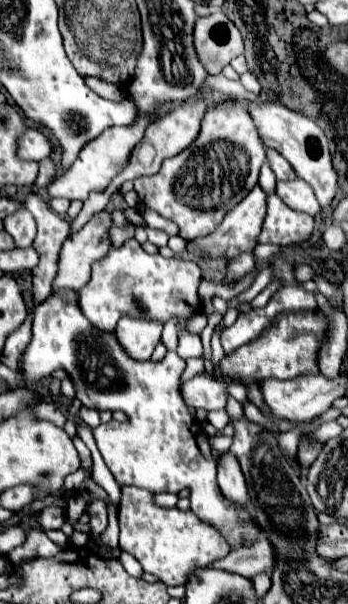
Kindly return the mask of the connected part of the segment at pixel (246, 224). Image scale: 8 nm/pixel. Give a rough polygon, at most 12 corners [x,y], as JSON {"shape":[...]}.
{"shape":[[255,186],[215,232],[187,242],[211,260],[253,252],[267,194]]}

